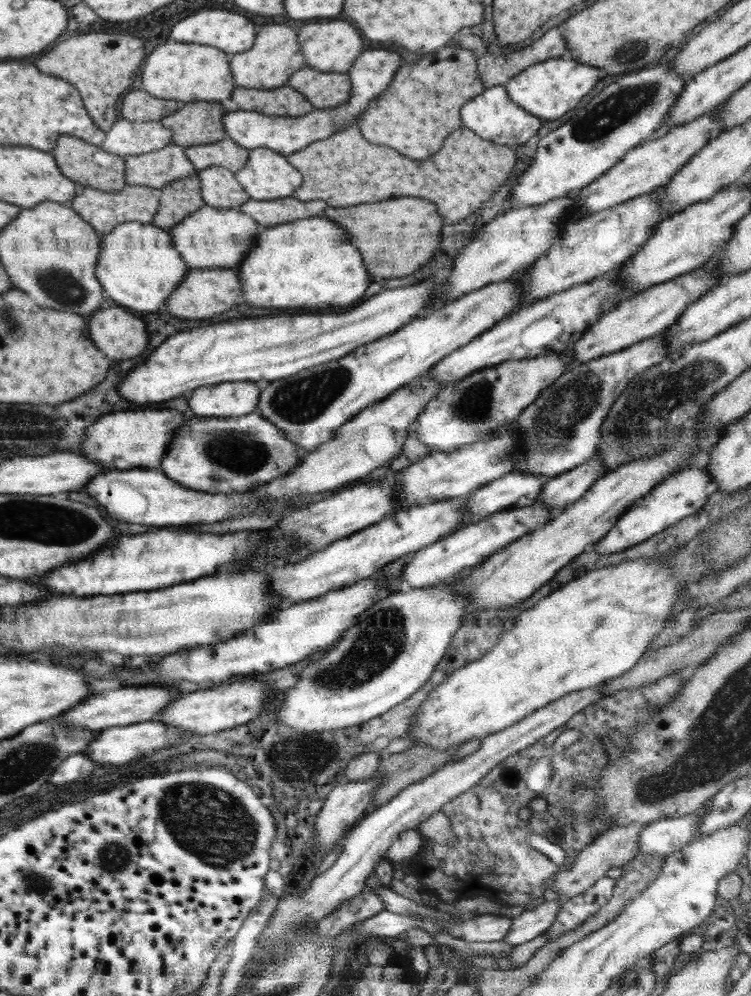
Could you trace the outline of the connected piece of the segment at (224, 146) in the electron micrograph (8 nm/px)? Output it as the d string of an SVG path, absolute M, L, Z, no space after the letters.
M225 137L212 144L188 146L185 155L198 171L218 165L236 173L246 164L249 151Z

